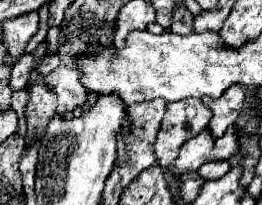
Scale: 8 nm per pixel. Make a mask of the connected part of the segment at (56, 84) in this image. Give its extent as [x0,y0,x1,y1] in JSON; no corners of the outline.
[44,65,86,115]

